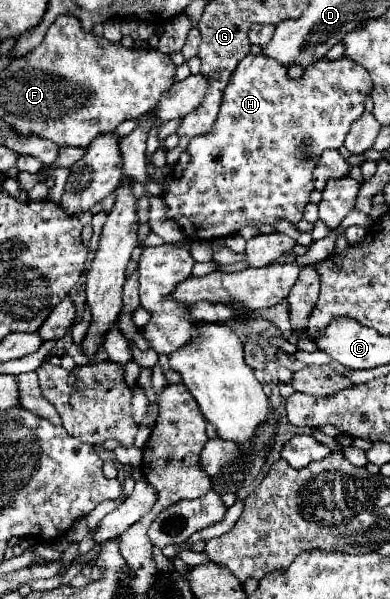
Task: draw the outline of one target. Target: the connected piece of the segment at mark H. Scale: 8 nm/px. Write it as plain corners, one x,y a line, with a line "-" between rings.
246,55
238,63
238,69
234,69
234,73
232,73
232,77
230,77
230,81
228,81
228,85
224,89
220,113
218,113
218,117
216,117
216,121
212,125
212,131
206,133
204,137
192,137
190,139
188,149
186,149
186,153
190,155
190,163
186,165
186,169
182,171
180,177
172,177
166,193
162,195
162,201
168,207
166,219
176,221
190,241
210,241
210,239
228,237
228,235
238,233
246,225
258,227
258,225
274,225
278,221
290,221
290,225
296,227
302,221
304,207
310,203
310,193
314,191
314,185
312,185
312,171
316,167
314,157
320,157
320,153
326,151
326,149
340,149
342,147
344,137
350,131
350,125
364,113
364,101
370,95
370,91
372,91
372,81
370,81
368,71
362,65
348,59
348,57
340,57
336,61
320,59
320,61
316,61
316,63
312,63
310,67
304,69
302,79
292,81
286,75
286,67
282,67
278,61
274,61
270,57
262,57
262,55

